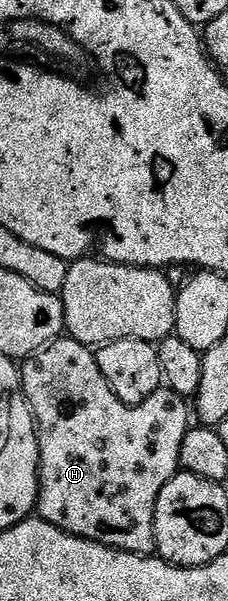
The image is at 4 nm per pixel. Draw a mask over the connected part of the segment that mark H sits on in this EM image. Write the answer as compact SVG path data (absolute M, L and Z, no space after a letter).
M62 335L56 341L50 341L44 349L34 353L32 357L24 358L20 370L21 389L33 412L33 422L37 425L37 438L39 439L41 486L37 496L36 516L42 521L59 527L64 533L70 533L112 549L122 549L124 553L152 554L157 543L153 524L155 523L155 507L159 499L159 491L163 491L163 487L167 487L167 483L178 473L183 439L191 427L191 409L190 406L189 409L185 406L188 405L186 398L181 397L168 387L162 387L155 395L151 395L151 399L147 399L141 405L125 405L113 394L107 379L103 379L103 371L99 371L96 352L90 346L74 341L68 335Z

